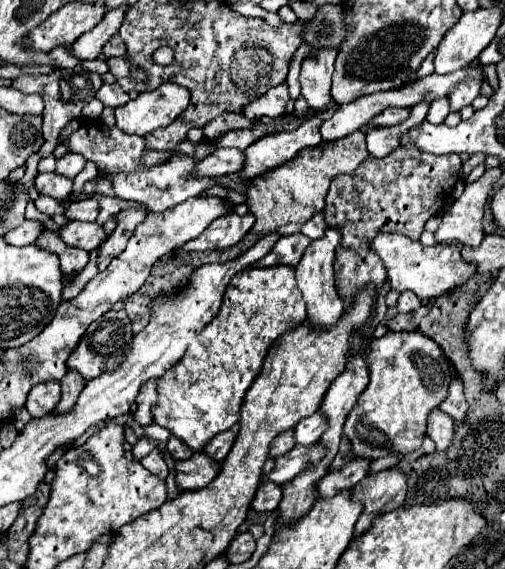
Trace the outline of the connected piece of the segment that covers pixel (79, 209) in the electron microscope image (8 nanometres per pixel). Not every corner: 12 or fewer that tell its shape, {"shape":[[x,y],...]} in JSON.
{"shape":[[97,200],[71,202],[69,220],[95,222],[99,214]]}

